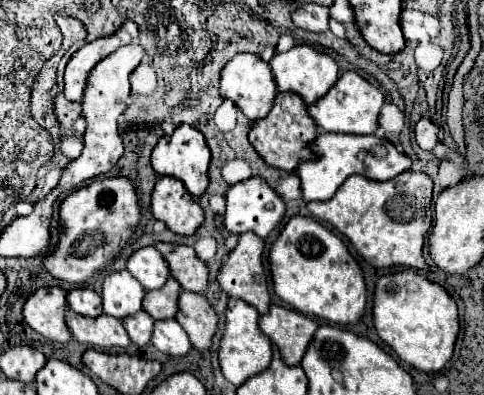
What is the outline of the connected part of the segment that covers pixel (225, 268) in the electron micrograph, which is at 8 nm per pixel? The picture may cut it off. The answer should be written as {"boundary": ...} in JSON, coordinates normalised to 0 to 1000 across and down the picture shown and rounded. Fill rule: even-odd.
{"boundary":[[[496,595],[488,630],[475,641],[475,651],[463,661],[450,691],[450,716],[475,752],[500,757],[525,772],[541,797],[550,797],[550,787],[558,782],[558,742],[554,742],[550,696],[545,696],[541,641],[545,641],[545,605],[537,605],[533,595]]]}

